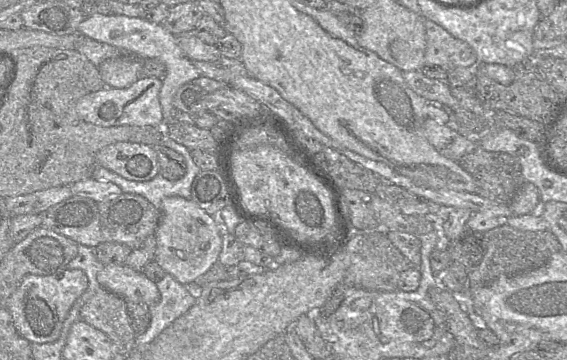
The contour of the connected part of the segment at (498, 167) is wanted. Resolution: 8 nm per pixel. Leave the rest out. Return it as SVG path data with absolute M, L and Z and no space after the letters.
M477 147L459 161L476 184L476 194L508 205L525 182L519 160L506 152L490 152Z

